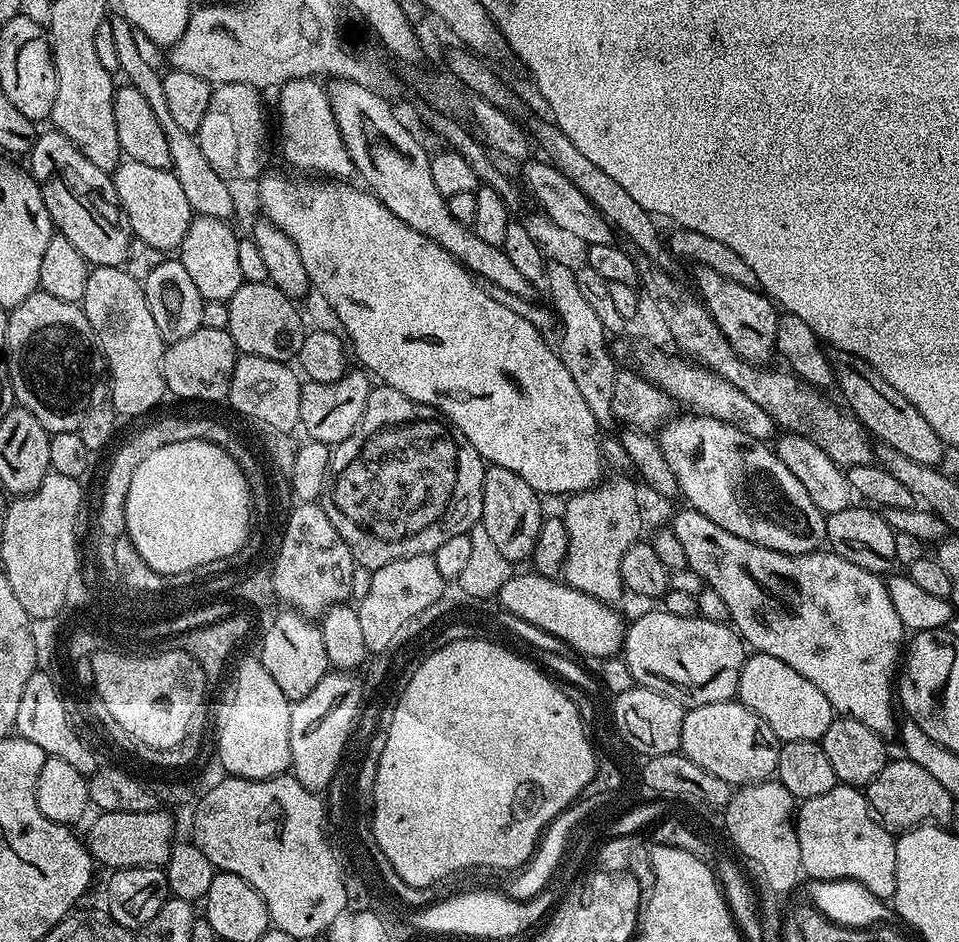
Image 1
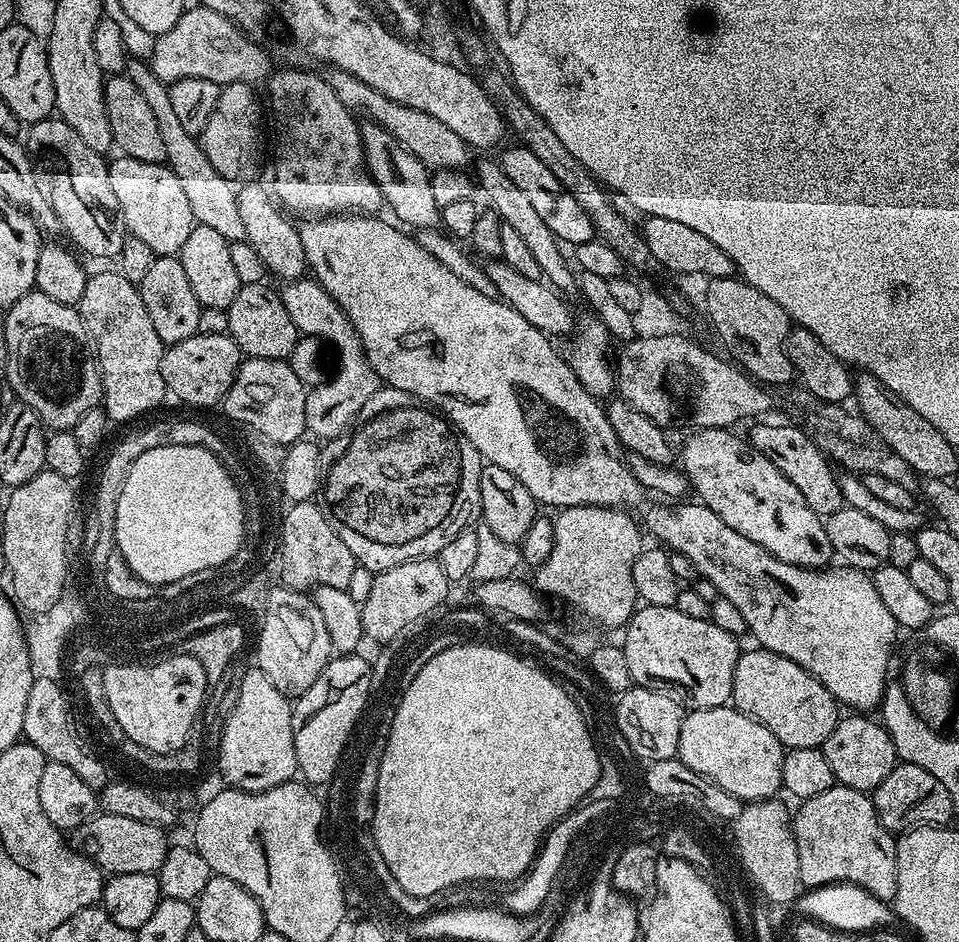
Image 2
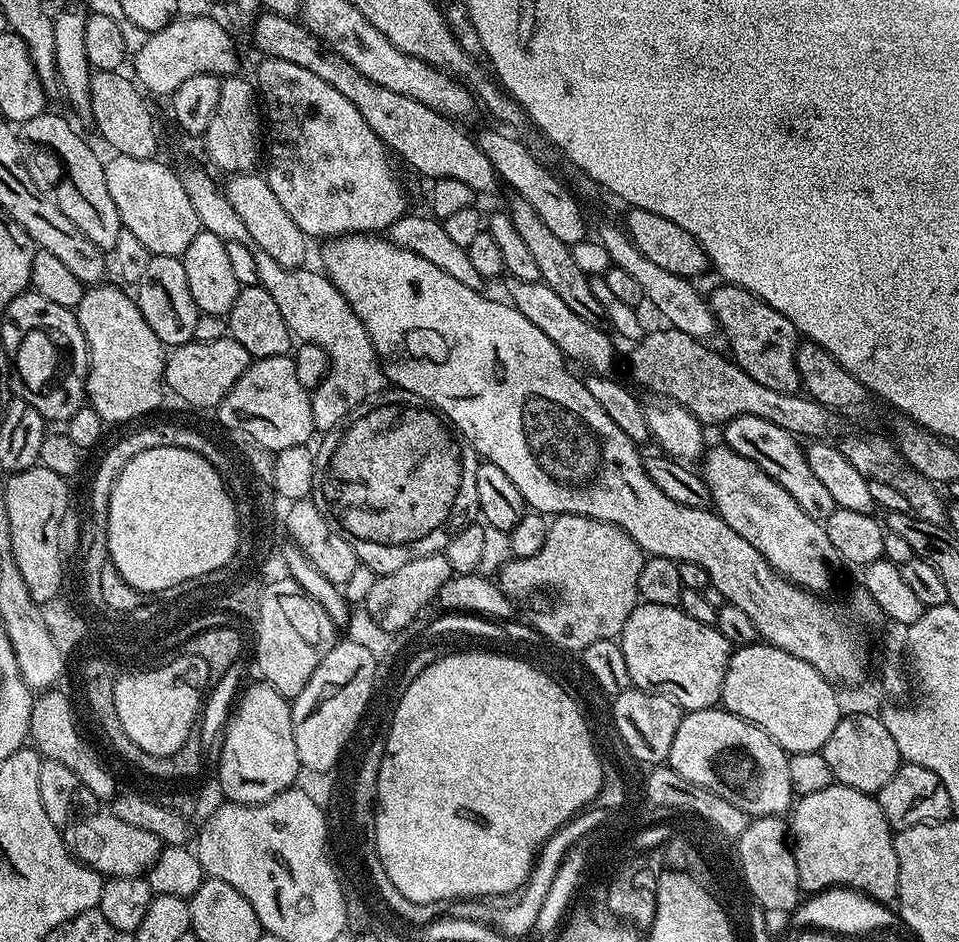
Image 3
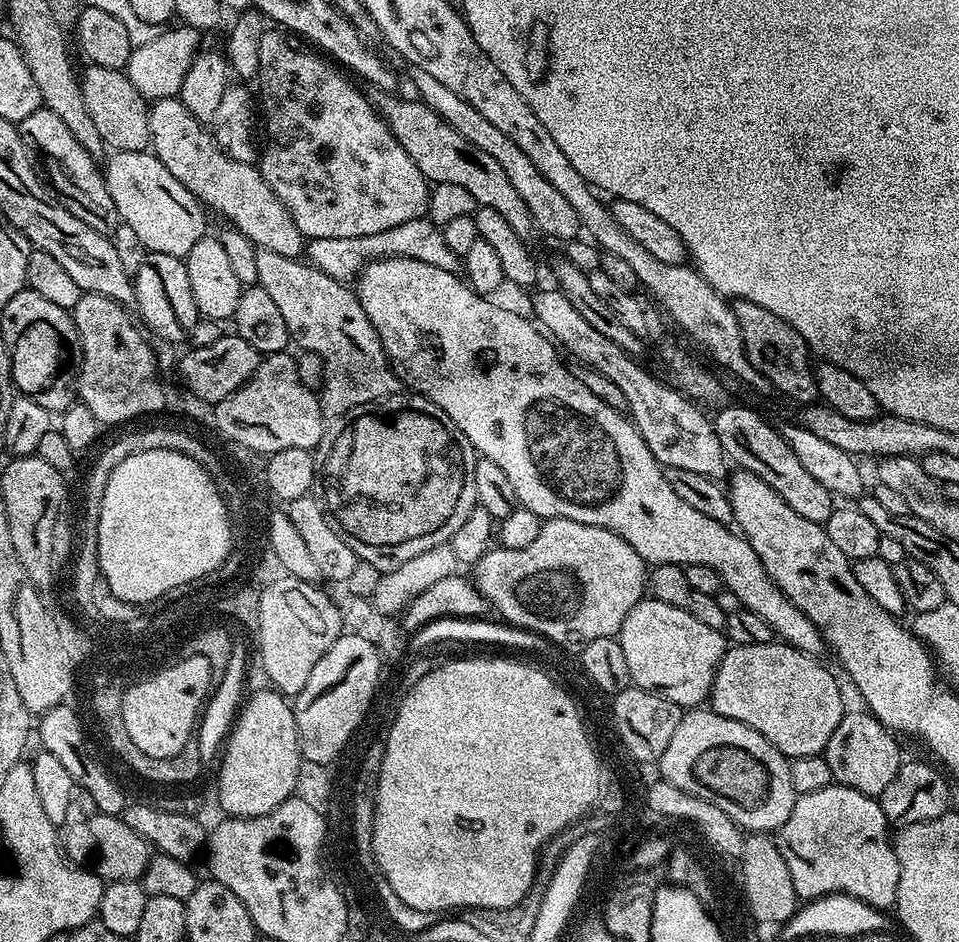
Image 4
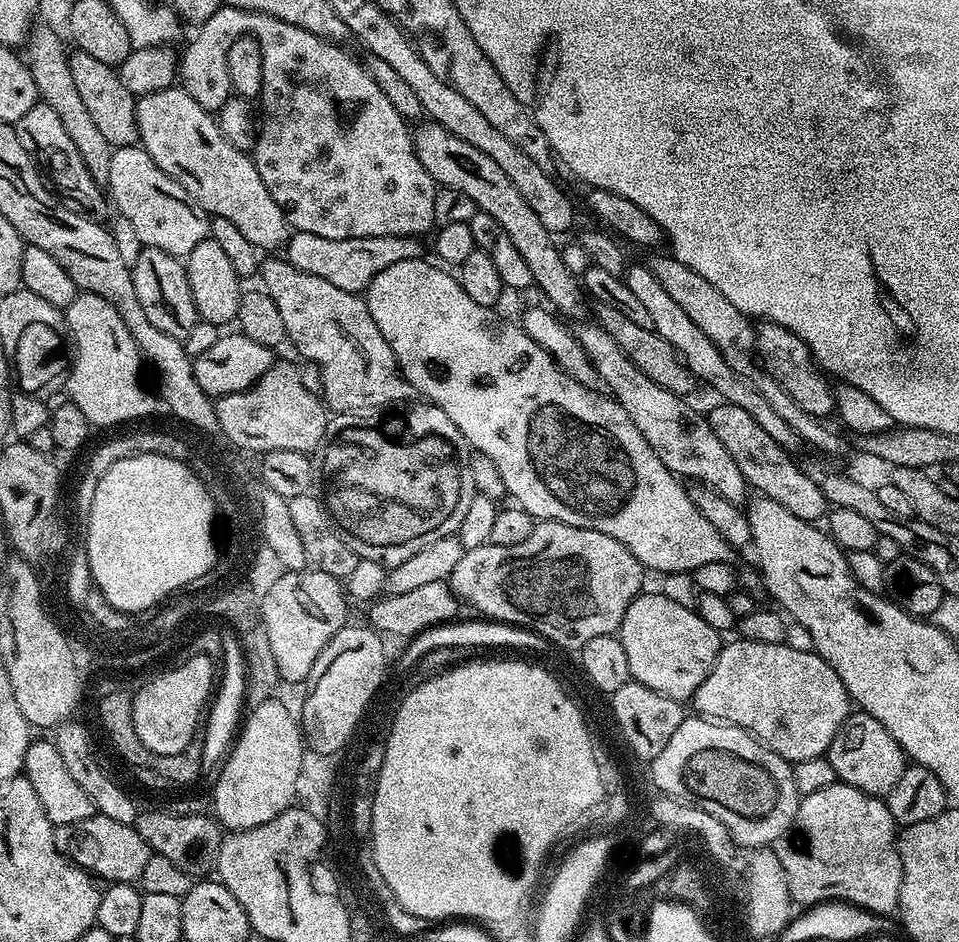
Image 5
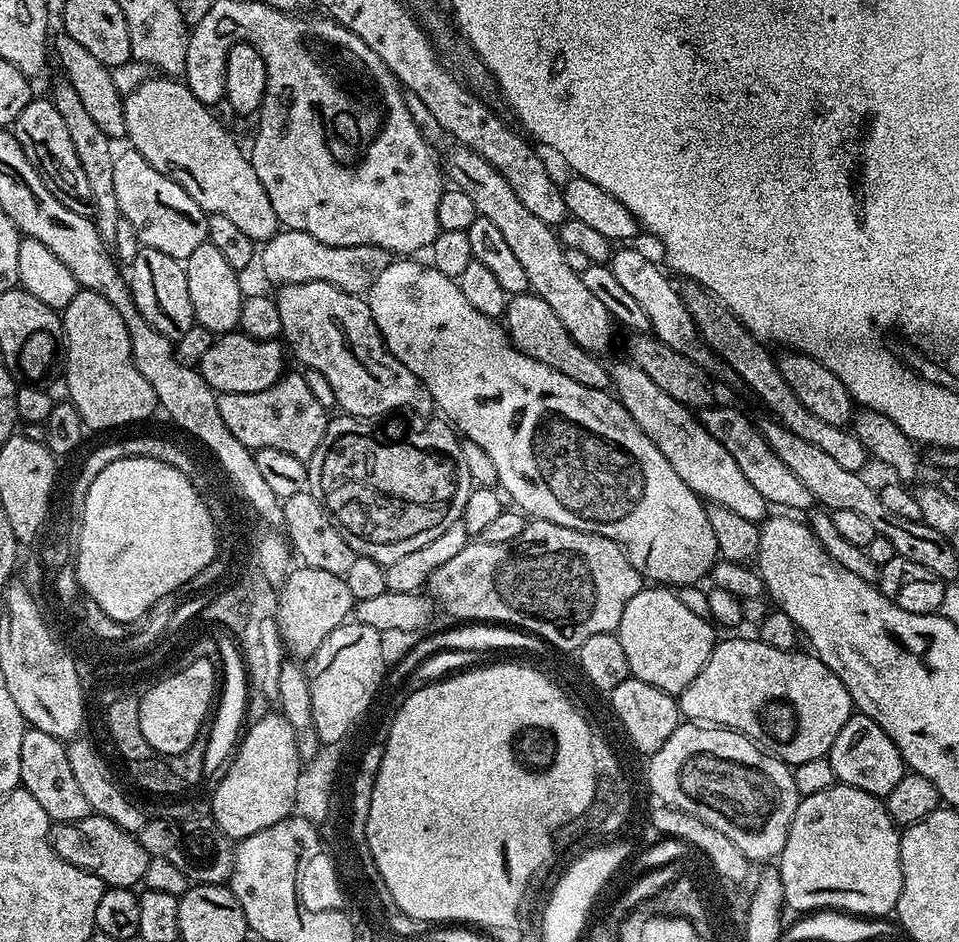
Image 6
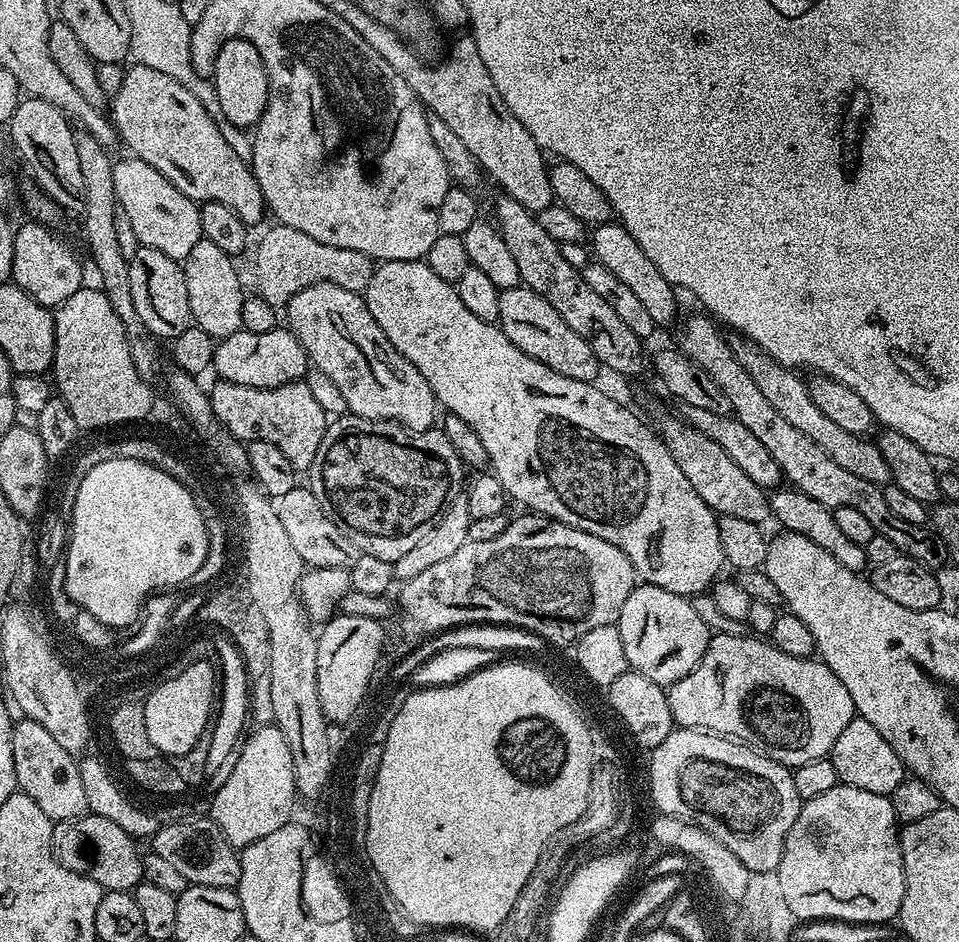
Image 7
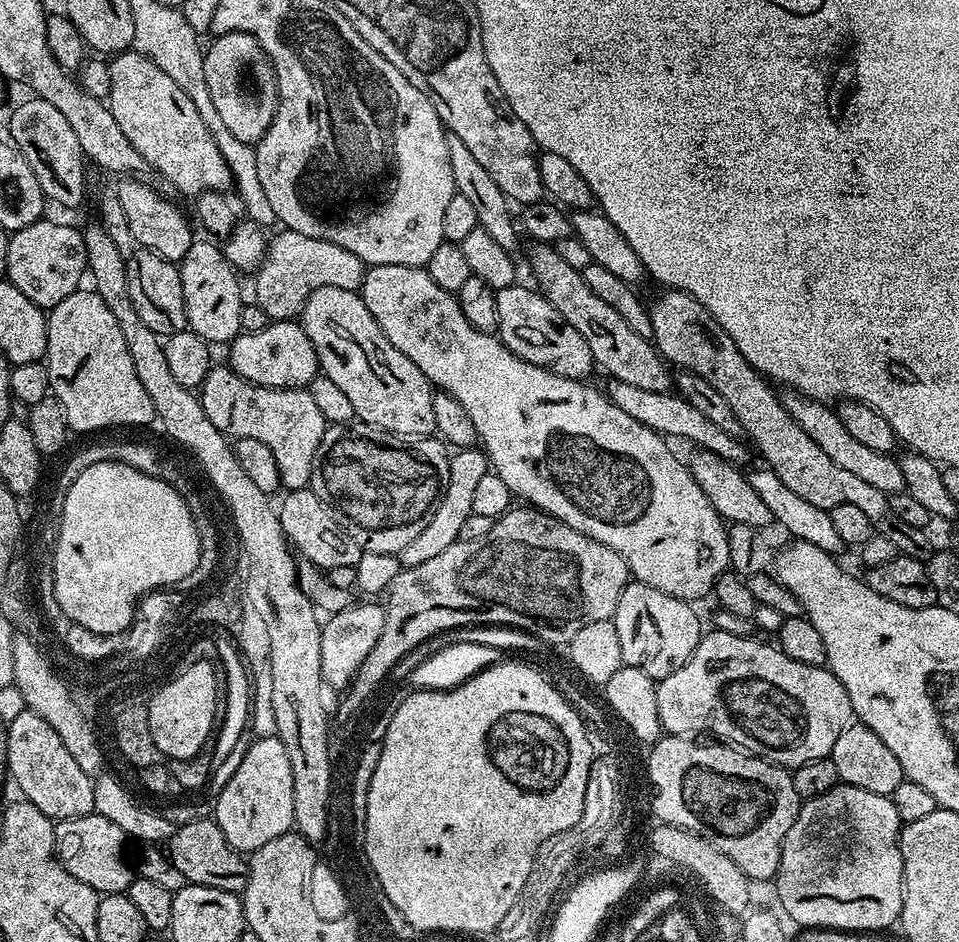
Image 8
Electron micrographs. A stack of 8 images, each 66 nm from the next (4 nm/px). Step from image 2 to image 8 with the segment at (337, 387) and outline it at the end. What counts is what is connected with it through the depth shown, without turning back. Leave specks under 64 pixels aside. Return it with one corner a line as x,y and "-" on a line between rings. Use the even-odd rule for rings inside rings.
322,286
314,290
314,294
306,298
304,307
299,309
298,322
306,330
306,338
314,342
320,372
346,394
346,398
354,405
354,414
359,423
372,424
375,428
405,438
428,438
435,433
434,386
426,374
422,374
422,370
418,370
418,366
414,366
414,362
410,362
402,350
395,348
386,334
382,334
374,314
366,310
366,302
359,291
341,290
338,286

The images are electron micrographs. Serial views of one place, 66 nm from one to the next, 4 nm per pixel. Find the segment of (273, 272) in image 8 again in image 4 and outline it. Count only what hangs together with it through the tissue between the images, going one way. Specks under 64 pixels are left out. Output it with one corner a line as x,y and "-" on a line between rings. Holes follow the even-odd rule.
424,216
414,218
410,222
402,222
402,226
393,226
390,230
382,230
382,234
362,234
358,238
318,238
308,240
306,244
307,263
341,282
355,281
360,275
360,269
369,260
395,256
430,262
430,266
438,266
438,270
447,272
459,273
462,268
461,257
456,256
450,246
446,246
443,227

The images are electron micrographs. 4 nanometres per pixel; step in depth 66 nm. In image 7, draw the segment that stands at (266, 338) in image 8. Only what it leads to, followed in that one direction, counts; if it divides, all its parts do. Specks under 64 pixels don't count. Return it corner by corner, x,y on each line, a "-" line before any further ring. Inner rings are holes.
278,326
274,330
266,330
266,334
241,330
223,337
214,350
211,371
217,372
215,375
219,379
238,386
277,388
303,381
309,367
310,361
306,350
302,350
302,342
298,342
287,327

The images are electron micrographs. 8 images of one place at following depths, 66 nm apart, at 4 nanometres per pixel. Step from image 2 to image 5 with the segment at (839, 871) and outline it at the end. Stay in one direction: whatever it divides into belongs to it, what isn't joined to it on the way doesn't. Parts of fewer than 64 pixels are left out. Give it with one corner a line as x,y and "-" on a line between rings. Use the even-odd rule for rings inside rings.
839,782
826,786
826,790
817,790
815,794
803,797
788,835
779,841
778,855
782,870
786,870
790,894
797,905
844,901
868,912
892,914
897,911
904,873
898,847
898,826
892,821
887,803
881,797
871,796

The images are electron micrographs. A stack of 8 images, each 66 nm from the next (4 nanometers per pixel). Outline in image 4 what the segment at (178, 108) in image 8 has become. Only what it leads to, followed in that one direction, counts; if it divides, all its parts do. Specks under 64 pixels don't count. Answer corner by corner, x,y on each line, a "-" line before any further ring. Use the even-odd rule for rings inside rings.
179,98
155,101
148,109
148,121
150,122
150,145
151,151
190,190
198,197
209,209
221,212
228,219
227,223
233,228
237,228
250,242
266,250
274,250
274,254
282,254
282,258
297,258
305,251
306,237
300,233
294,218
286,210
286,206
270,190
270,186
264,180
264,173
255,163
247,164
246,162
235,161
234,158
228,157
227,154
216,143
213,133
205,125
192,117
182,106

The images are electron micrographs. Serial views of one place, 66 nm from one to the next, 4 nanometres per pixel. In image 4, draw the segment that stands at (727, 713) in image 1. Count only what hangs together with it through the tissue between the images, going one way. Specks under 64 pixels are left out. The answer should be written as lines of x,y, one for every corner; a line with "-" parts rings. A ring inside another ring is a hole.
700,706
688,710
681,715
678,730
670,737
670,746
662,754
658,762
659,775
666,782
678,786
678,790
686,790
703,800
710,800
718,810
730,814
730,818
739,828
748,834
772,834
783,828
786,818
790,818
790,810
794,810
796,791
790,786
790,760
758,730
738,722
734,718
719,716
717,712

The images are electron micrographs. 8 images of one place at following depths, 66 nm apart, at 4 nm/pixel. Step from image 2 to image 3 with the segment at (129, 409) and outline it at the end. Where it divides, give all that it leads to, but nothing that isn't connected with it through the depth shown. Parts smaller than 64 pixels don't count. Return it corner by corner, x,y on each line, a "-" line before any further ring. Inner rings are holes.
101,282
85,291
82,302
74,310
76,321
82,326
82,334
88,343
88,395
87,403
104,419
105,425
124,424
127,420
139,421
155,413
161,406
160,399
166,396
164,379
164,361
166,346
150,330
142,310
135,299
128,296
123,287
115,283

